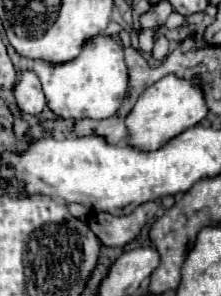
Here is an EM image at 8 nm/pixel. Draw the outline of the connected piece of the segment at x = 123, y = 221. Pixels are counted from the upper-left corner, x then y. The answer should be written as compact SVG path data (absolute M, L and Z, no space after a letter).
M137 207L131 215L123 217L115 217L109 213L91 213L87 217L87 223L103 245L123 247L137 237L147 219L149 219L149 209Z

